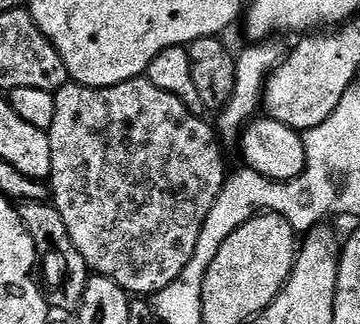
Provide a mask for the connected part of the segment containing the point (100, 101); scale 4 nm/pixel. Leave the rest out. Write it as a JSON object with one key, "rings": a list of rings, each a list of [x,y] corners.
{"rings":[[[146,76],[131,78],[116,86],[81,86],[68,84],[54,91],[57,112],[53,116],[50,128],[51,151],[53,152],[53,168],[49,179],[49,194],[57,212],[61,212],[61,220],[65,220],[65,228],[81,256],[85,260],[88,271],[100,278],[113,280],[131,296],[153,296],[161,292],[161,288],[169,288],[181,272],[185,272],[185,264],[193,260],[193,252],[197,248],[197,240],[201,236],[201,228],[205,224],[205,216],[209,216],[209,208],[217,200],[221,188],[227,183],[229,169],[223,159],[224,143],[221,141],[216,127],[206,122],[206,117],[197,115],[177,96],[157,88]]]}

